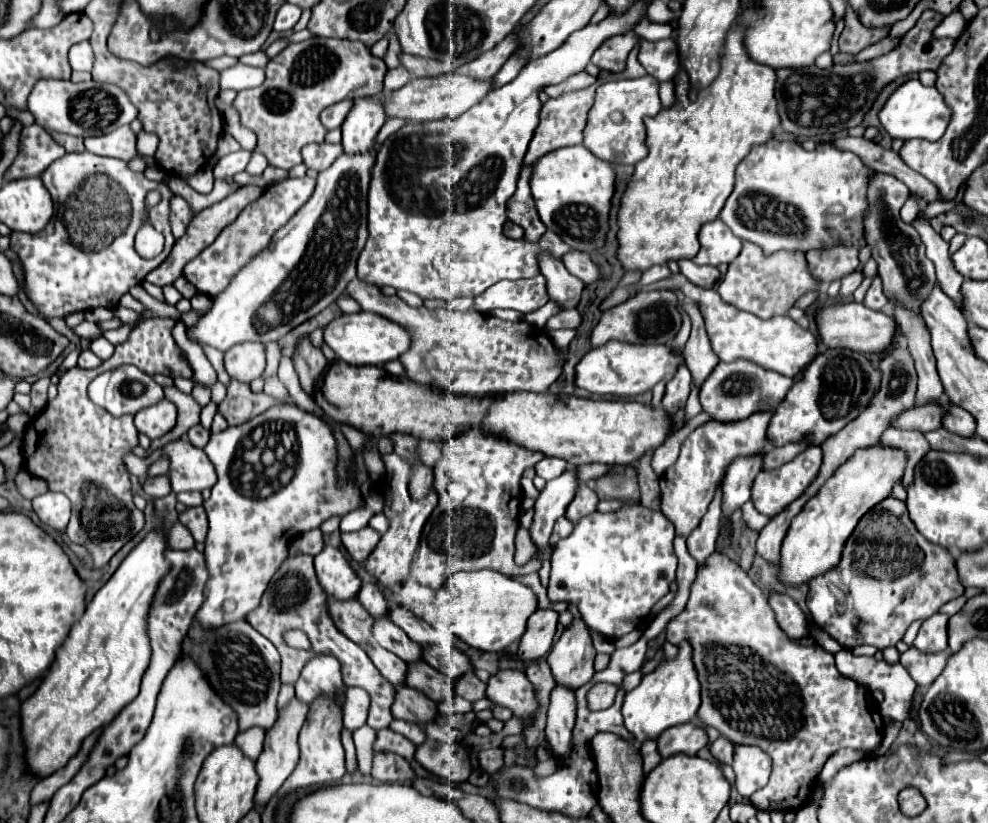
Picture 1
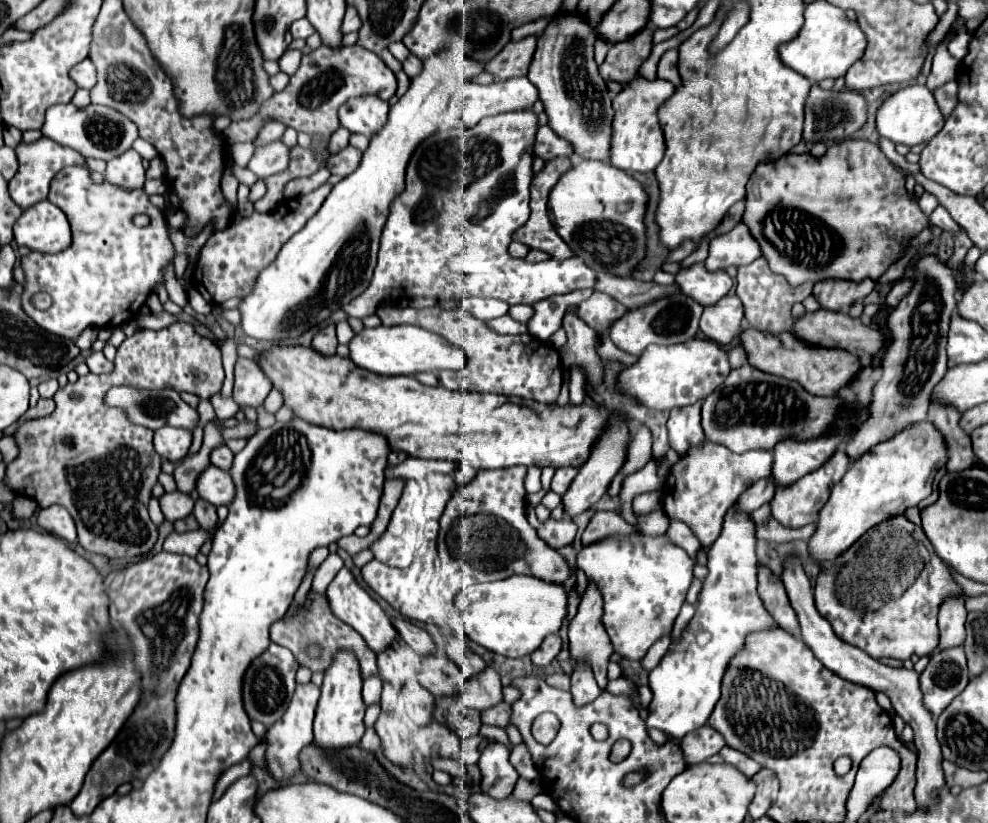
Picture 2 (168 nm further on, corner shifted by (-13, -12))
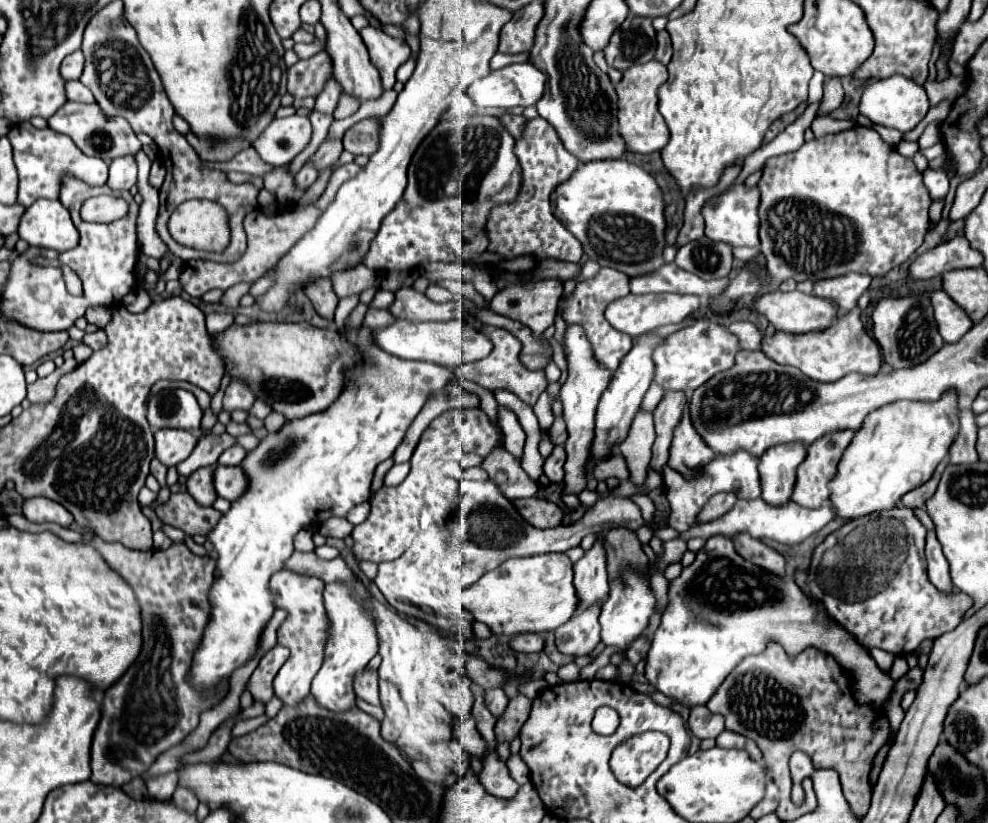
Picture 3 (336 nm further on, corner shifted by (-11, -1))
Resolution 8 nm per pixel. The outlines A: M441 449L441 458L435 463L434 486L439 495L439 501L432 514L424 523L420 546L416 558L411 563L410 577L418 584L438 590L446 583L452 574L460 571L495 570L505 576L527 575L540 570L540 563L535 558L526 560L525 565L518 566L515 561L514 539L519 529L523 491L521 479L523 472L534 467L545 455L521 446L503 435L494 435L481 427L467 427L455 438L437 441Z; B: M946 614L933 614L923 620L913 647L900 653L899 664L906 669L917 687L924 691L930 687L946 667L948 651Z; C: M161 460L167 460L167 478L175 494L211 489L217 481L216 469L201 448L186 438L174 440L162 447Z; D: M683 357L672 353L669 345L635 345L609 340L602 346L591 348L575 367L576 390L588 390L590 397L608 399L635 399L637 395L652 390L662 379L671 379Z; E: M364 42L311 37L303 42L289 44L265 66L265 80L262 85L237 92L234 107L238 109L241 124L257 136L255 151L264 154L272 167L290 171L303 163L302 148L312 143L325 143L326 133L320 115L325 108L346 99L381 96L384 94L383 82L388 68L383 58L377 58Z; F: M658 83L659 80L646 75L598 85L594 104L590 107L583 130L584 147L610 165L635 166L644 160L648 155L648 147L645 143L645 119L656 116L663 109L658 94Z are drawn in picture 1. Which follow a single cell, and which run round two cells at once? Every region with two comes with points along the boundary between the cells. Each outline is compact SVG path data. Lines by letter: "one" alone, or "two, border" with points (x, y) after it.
A: one
B: two, border (913, 647), (925, 653), (947, 650)
C: one
D: one
E: one
F: one

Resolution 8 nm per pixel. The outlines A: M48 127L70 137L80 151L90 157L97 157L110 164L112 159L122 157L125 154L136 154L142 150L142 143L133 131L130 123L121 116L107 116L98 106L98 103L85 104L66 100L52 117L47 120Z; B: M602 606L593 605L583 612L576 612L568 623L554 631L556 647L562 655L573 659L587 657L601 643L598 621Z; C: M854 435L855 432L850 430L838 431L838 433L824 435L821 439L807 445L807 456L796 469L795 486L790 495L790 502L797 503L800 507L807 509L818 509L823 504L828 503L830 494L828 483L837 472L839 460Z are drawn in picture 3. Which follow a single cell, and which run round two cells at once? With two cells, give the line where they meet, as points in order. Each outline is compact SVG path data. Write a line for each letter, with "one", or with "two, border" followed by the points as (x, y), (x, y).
A: one
B: one
C: one

